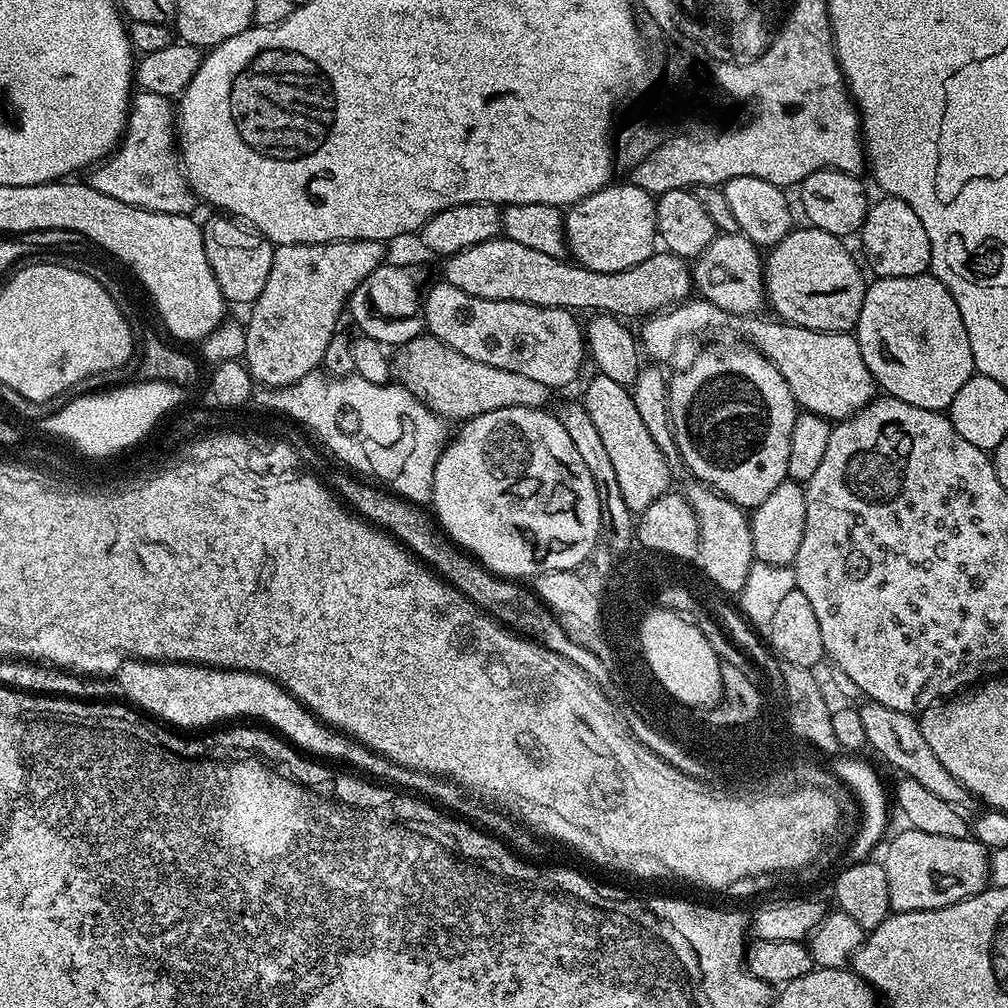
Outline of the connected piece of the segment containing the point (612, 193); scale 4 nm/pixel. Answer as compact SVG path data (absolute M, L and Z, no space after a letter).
M609 182L605 188L582 198L563 213L564 234L571 259L602 274L614 274L646 262L658 251L656 201L651 192L630 182Z

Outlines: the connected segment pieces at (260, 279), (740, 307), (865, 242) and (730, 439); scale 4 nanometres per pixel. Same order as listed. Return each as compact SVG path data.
M216 214L209 224L203 225L203 230L206 258L210 262L210 270L214 270L214 278L225 301L229 305L255 304L266 286L266 278L270 275L270 262L274 262L272 241L224 214Z
M739 231L717 234L710 242L710 246L706 246L706 250L702 250L702 254L695 257L691 269L695 291L703 299L709 300L714 306L721 308L729 317L736 316L735 318L743 318L745 316L751 316L759 313L761 311L760 307L765 307L764 260L762 259L761 249L750 243L745 236L741 236Z
M885 195L871 205L864 219L864 225L858 233L858 241L864 247L864 256L868 259L870 267L876 271L877 277L893 276L894 278L906 278L907 276L923 276L932 267L932 251L930 250L930 238L926 234L926 226L906 206L904 200L897 196Z
M747 342L740 344L728 344L725 348L708 348L689 368L684 368L676 377L668 380L668 421L672 423L672 433L674 442L680 451L680 463L686 469L693 472L695 479L701 484L709 485L715 492L720 492L730 502L734 502L739 508L751 510L766 502L770 498L771 492L777 486L788 479L786 462L790 462L790 430L794 430L794 422L798 415L798 405L794 394L790 394L790 386L786 386L786 378L778 374L778 370L768 359L764 357L756 348Z

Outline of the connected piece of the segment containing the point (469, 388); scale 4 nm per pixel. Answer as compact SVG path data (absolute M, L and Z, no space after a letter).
M421 334L415 336L414 339L406 342L405 344L399 345L395 349L394 352L394 376L398 383L405 388L406 390L410 390L410 394L414 394L414 398L418 398L431 410L432 412L438 413L440 415L440 419L445 422L451 422L451 420L456 420L455 422L463 422L465 420L473 420L476 416L481 416L482 414L486 414L487 412L493 412L494 410L498 410L499 408L539 408L543 409L545 407L544 404L548 400L548 396L550 396L550 389L546 386L542 386L542 382L534 382L534 378L526 378L523 374L514 374L510 370L498 370L498 366L486 366L486 362L474 362L474 358L466 358L462 354L458 354L456 350L451 348L450 346L446 346L442 341L438 338L434 338L433 336L429 336L427 334Z

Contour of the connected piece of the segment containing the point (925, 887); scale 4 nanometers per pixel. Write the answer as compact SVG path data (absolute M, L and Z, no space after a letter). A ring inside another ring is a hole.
M905 827L883 849L882 863L890 886L892 912L934 910L977 896L990 884L990 852L974 838L938 838ZM893 839L893 840L892 840ZM892 840L892 841L891 841ZM888 848L888 849L887 849Z

